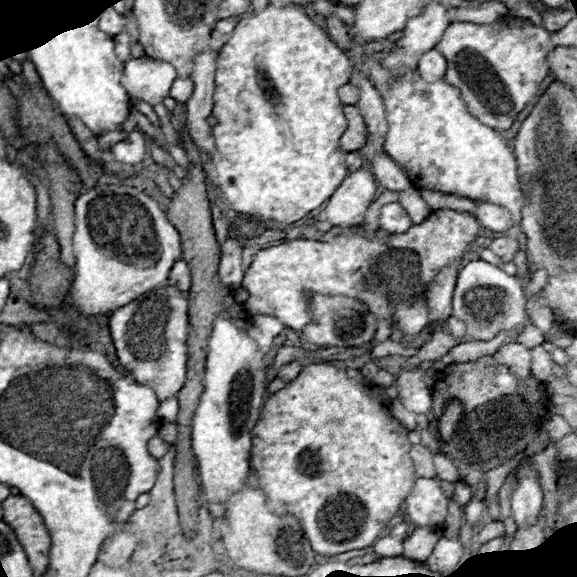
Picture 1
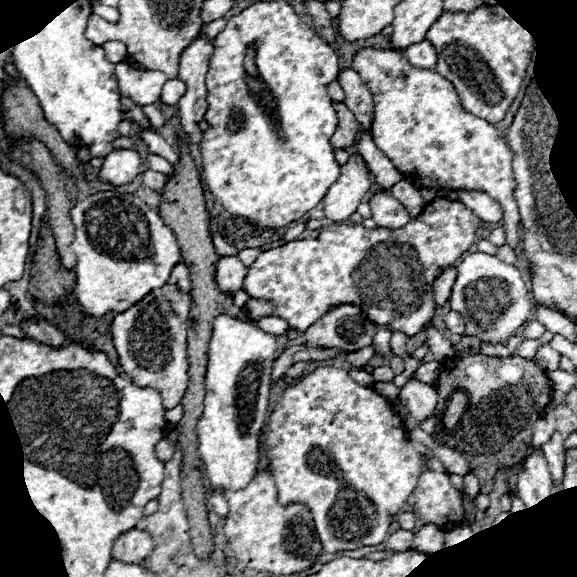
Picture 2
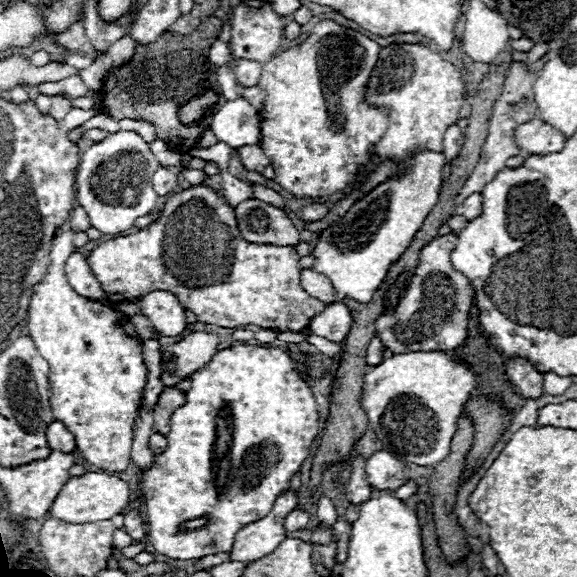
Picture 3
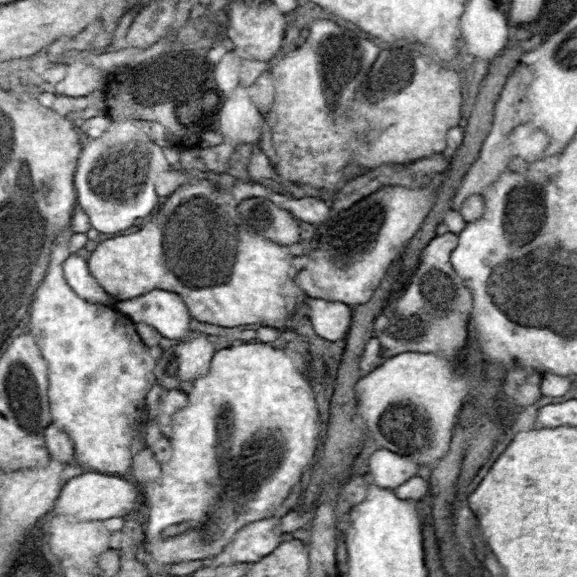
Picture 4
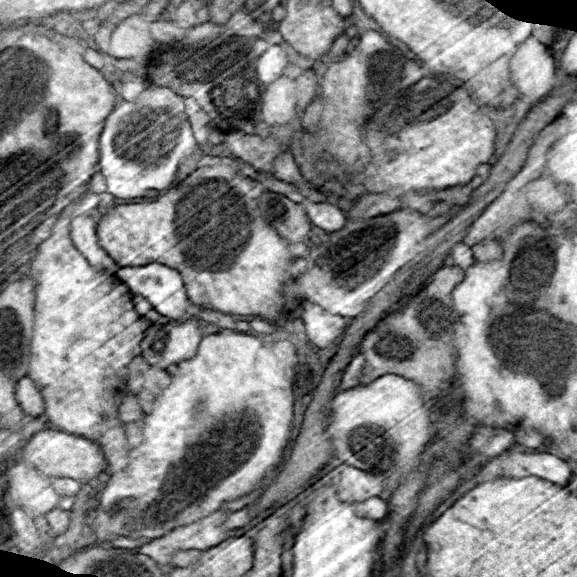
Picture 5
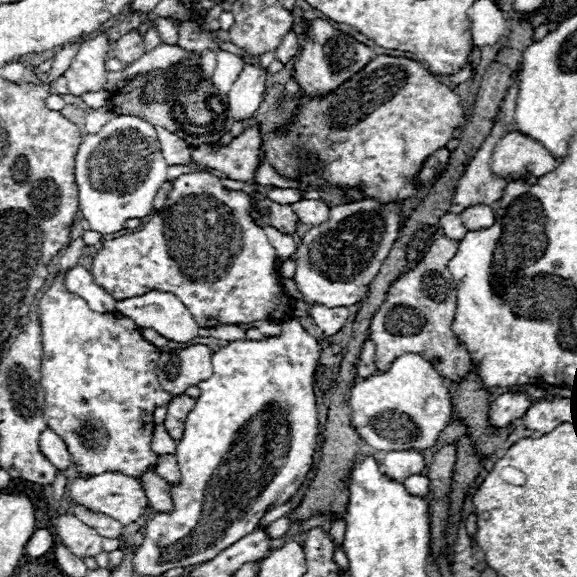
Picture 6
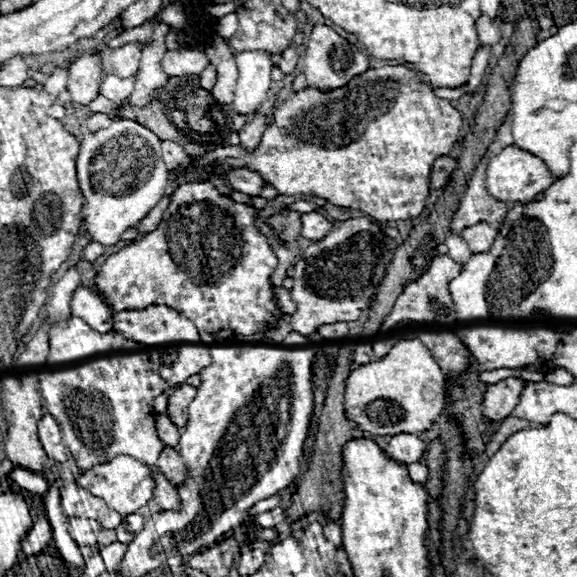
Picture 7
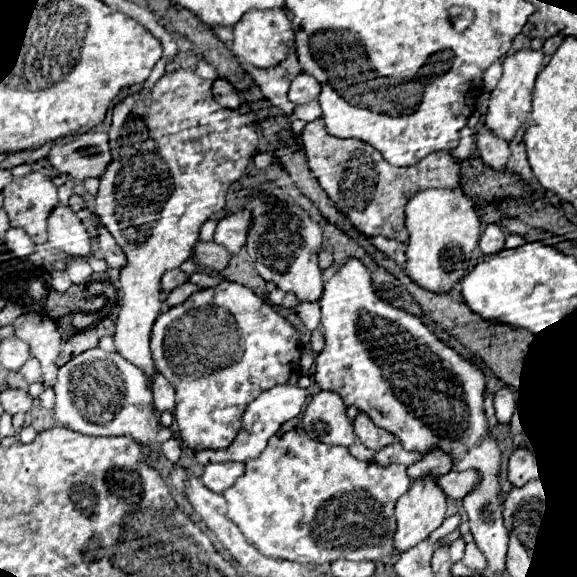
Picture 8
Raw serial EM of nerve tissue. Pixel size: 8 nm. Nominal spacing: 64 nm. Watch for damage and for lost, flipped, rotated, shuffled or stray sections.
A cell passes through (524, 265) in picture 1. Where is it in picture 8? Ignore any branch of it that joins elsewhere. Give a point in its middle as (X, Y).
(306, 502)

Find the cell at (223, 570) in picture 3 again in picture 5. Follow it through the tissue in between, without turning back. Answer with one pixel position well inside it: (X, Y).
(184, 559)

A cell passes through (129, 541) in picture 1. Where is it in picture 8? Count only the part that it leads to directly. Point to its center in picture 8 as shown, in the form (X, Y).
(262, 38)

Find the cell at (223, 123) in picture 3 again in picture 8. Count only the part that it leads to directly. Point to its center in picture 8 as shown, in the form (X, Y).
(67, 234)

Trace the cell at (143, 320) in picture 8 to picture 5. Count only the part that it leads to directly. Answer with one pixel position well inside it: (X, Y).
(433, 135)

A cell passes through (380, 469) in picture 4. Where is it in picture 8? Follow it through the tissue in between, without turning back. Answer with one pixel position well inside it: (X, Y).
(493, 240)

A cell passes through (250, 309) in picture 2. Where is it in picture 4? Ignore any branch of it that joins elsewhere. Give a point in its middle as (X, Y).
(305, 282)

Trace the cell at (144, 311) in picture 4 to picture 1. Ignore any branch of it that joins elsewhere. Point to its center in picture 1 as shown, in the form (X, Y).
(394, 219)

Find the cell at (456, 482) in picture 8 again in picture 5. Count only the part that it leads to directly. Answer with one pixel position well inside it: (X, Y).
(115, 448)

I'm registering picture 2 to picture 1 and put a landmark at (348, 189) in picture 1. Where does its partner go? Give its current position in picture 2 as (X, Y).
(344, 186)

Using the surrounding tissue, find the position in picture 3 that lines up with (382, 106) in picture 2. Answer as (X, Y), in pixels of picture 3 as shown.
(120, 406)

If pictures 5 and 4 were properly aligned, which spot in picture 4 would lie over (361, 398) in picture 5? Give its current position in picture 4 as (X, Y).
(381, 382)

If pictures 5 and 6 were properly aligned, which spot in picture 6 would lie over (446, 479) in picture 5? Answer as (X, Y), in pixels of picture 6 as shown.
(481, 444)

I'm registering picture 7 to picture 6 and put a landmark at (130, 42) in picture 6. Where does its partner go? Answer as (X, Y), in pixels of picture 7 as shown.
(131, 49)

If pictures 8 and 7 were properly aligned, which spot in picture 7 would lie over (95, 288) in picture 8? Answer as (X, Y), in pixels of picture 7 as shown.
(216, 117)

